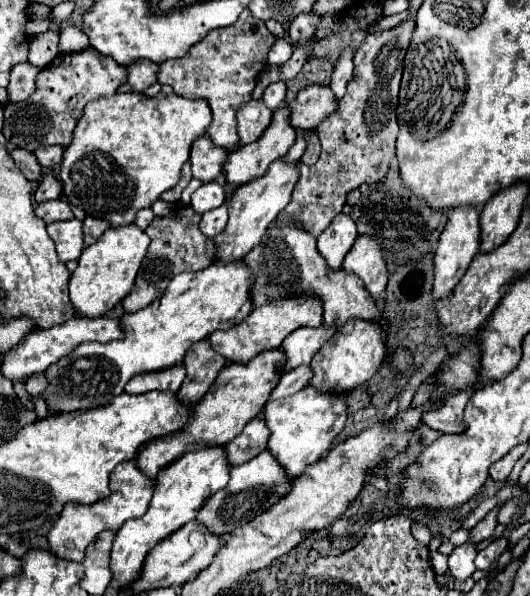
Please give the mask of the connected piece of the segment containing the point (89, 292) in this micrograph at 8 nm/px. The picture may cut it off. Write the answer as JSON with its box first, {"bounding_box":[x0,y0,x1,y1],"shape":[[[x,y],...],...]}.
{"bounding_box":[70,225,150,317],"shape":[[[136,225],[108,229],[94,245],[86,247],[78,259],[78,267],[70,277],[70,301],[80,317],[104,317],[134,287],[142,261],[146,259],[150,239]]]}

